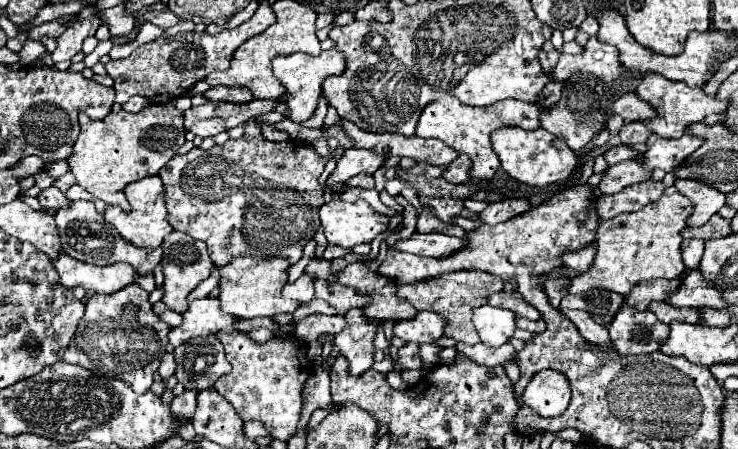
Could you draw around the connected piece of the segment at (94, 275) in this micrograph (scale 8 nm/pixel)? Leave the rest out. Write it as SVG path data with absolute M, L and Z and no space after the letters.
M61 253L57 261L53 261L55 269L59 271L61 285L67 289L83 287L87 293L103 293L111 295L135 281L139 275L127 263L115 263L111 267L97 267L81 263L67 253Z

